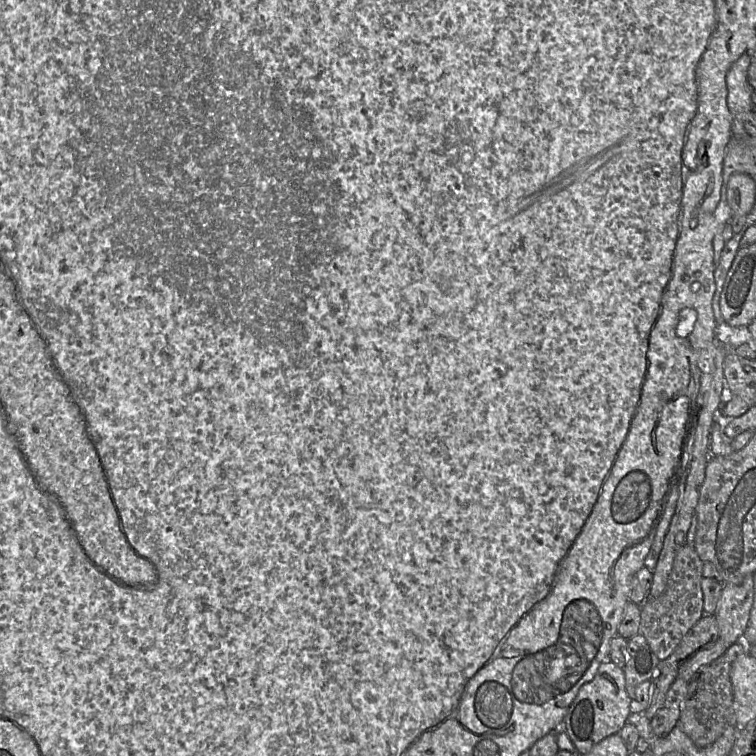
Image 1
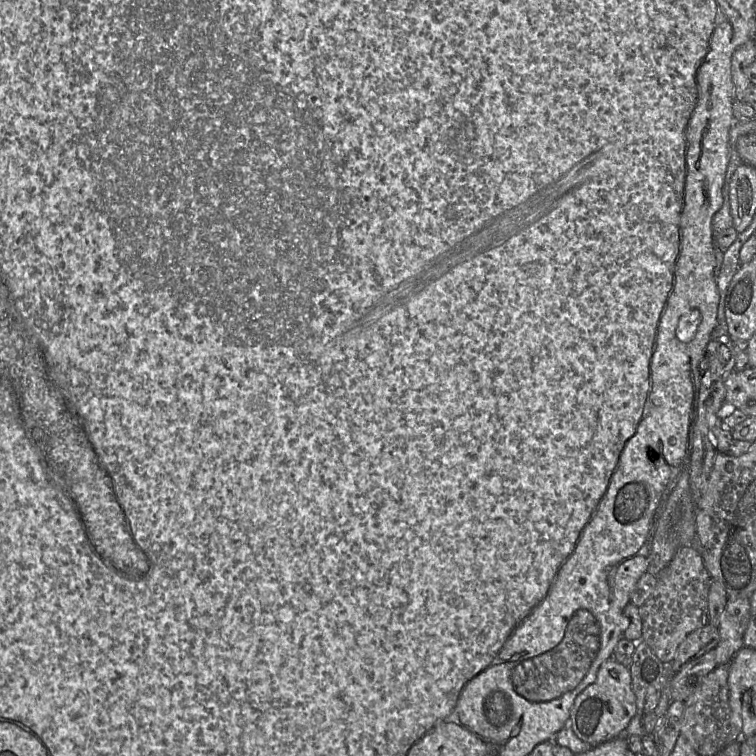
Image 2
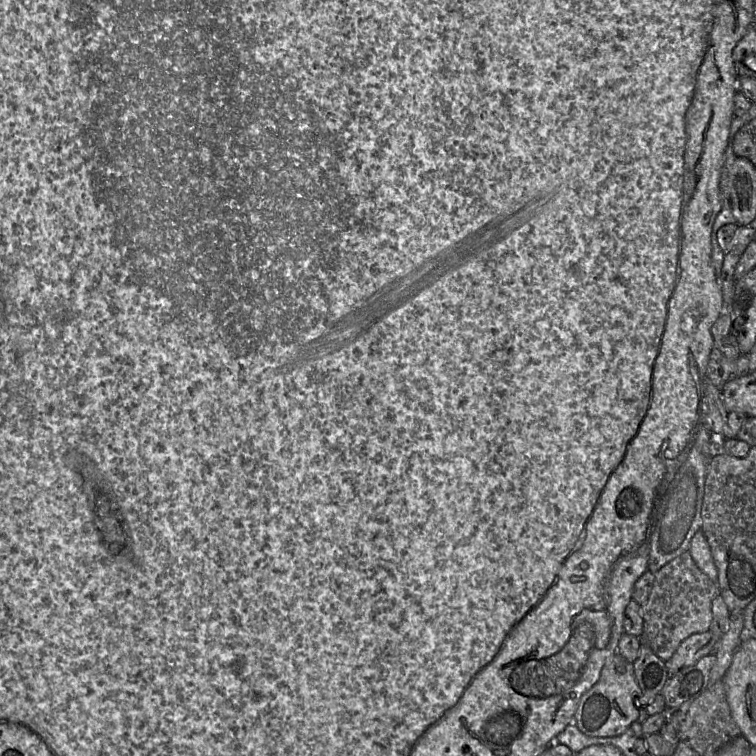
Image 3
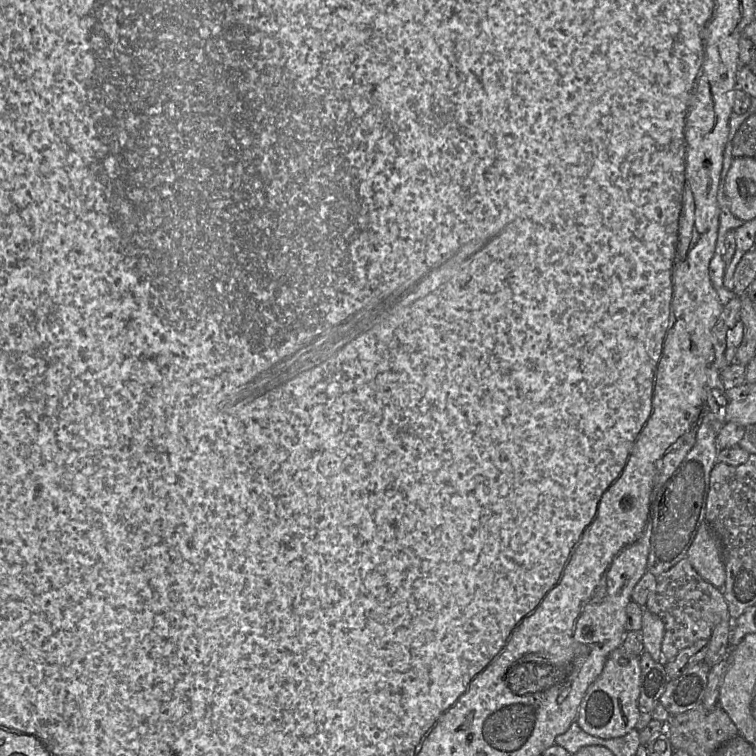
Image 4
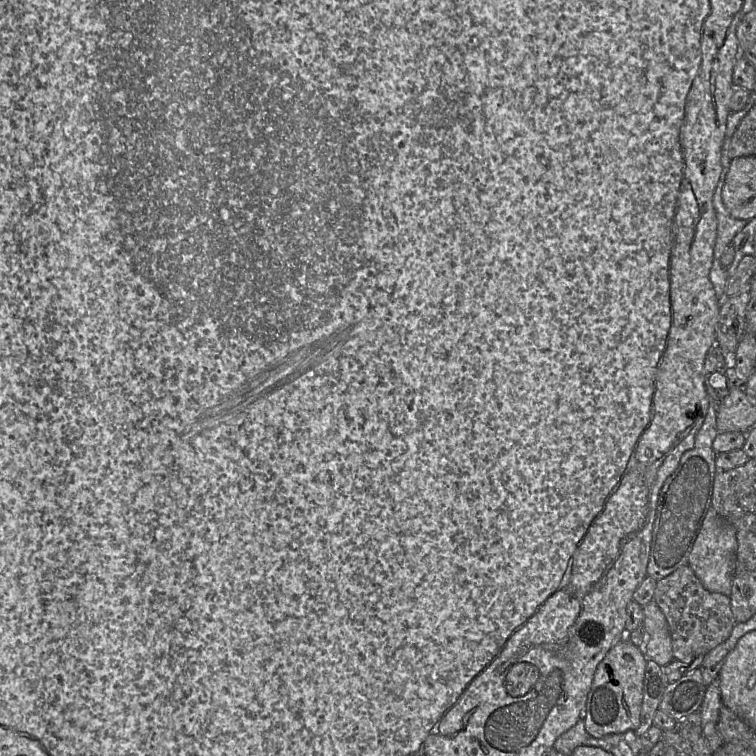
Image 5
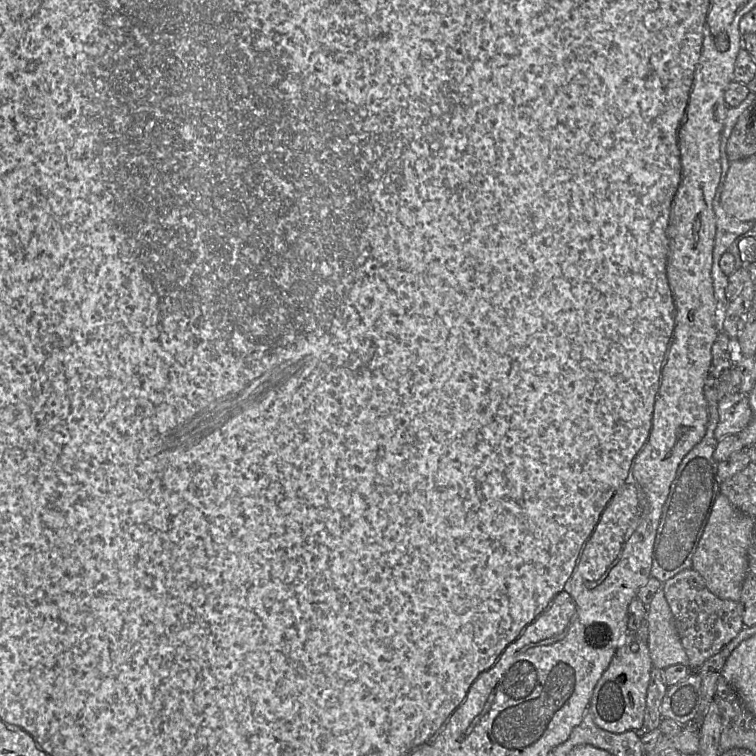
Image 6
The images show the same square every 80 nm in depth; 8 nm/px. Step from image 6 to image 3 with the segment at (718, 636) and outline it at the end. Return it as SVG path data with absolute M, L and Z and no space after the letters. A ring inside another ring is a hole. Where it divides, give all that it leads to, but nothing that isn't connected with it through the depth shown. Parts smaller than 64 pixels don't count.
M689 551L665 564L654 576L647 602L641 605L643 633L639 638L666 662L690 635L710 630L712 600L719 594L719 588L698 568Z

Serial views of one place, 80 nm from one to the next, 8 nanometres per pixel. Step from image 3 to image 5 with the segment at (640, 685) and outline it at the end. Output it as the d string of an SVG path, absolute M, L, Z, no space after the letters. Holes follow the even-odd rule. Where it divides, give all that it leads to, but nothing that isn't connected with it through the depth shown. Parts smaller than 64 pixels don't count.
M648 659L643 681L640 724L635 730L637 736L643 735L654 724L656 711L659 709L668 685L669 681L664 673L664 667Z

